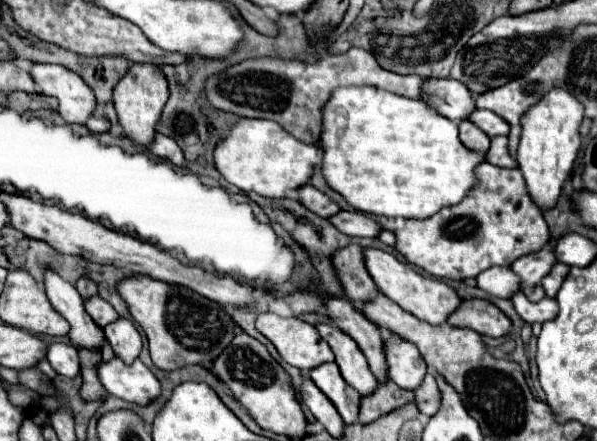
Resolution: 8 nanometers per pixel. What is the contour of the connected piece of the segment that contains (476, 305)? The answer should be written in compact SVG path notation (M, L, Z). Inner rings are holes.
M479 298L463 300L459 310L455 310L447 322L451 326L471 328L489 338L503 338L513 330L513 322L495 304Z

